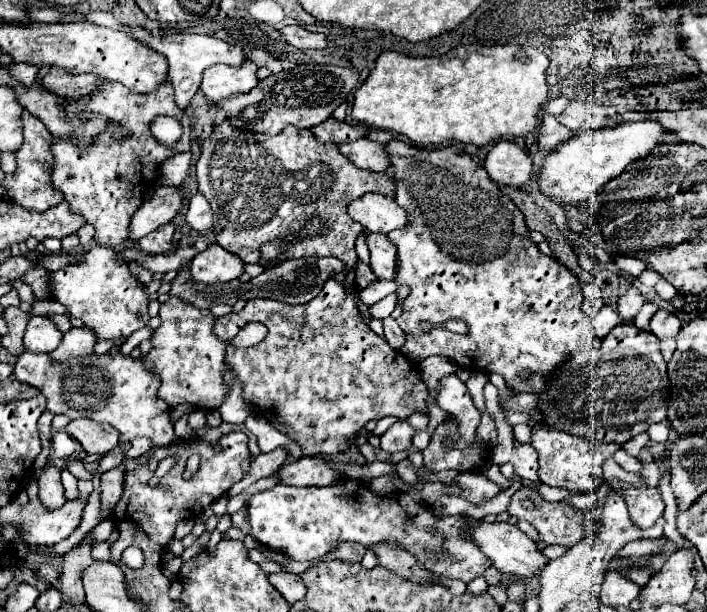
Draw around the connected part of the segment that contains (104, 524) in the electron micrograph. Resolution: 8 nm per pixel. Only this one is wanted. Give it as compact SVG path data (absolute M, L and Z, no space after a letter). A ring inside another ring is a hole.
M104 520L100 522L90 534L98 541L107 541L114 528L114 523L111 520ZM112 527L112 528L111 528Z

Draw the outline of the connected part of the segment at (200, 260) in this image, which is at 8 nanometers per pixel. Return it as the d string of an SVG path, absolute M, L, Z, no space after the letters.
M213 244L207 250L199 252L191 262L193 280L201 280L205 284L213 282L229 282L243 274L243 262L239 256L225 252L221 246Z

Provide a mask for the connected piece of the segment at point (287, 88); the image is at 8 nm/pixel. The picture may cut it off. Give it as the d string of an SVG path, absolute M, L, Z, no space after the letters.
M299 64L293 70L271 74L247 94L229 96L213 106L221 108L227 114L229 124L237 130L249 130L249 132L275 136L289 124L301 130L309 130L325 122L333 114L333 110L341 102L347 100L347 94L357 86L357 82L359 82L359 74L351 68Z

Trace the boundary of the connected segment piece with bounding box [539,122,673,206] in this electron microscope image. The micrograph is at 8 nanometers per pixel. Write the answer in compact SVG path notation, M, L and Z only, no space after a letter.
M631 122L617 128L581 132L565 144L559 144L551 154L543 158L543 166L539 172L539 190L543 196L561 206L589 200L609 180L619 176L631 162L645 158L655 144L669 142L673 142L673 136L669 136L669 132L663 132L657 122Z

